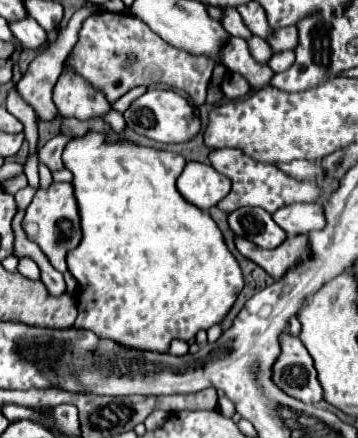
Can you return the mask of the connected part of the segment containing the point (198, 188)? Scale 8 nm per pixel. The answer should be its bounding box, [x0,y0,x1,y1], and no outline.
[177,162,231,210]

